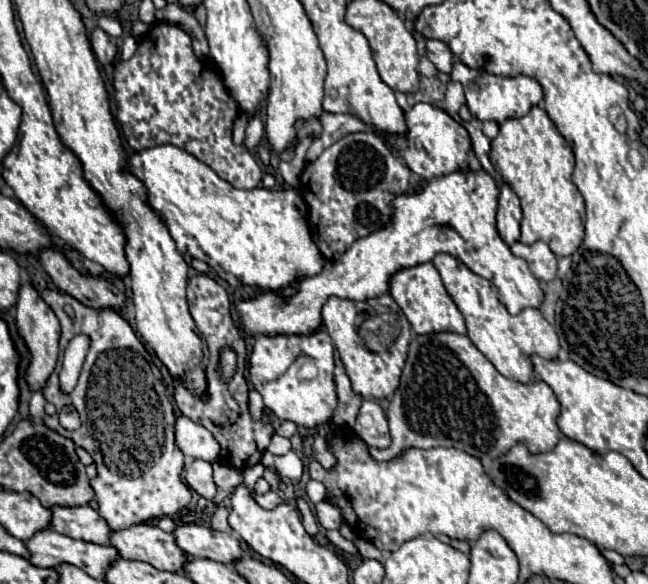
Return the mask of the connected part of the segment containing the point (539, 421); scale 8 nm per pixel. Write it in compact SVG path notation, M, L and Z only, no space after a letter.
M441 331L431 335L415 335L409 343L407 361L401 373L401 383L391 397L387 419L391 429L391 447L380 450L367 446L369 453L377 461L389 461L405 449L433 449L433 447L455 447L477 459L489 457L495 459L507 453L509 447L523 441L529 445L531 453L549 451L557 445L561 431L555 423L559 415L557 397L547 383L535 379L531 383L519 383L515 379L503 377L493 363L471 343L467 335L459 335L453 331Z

